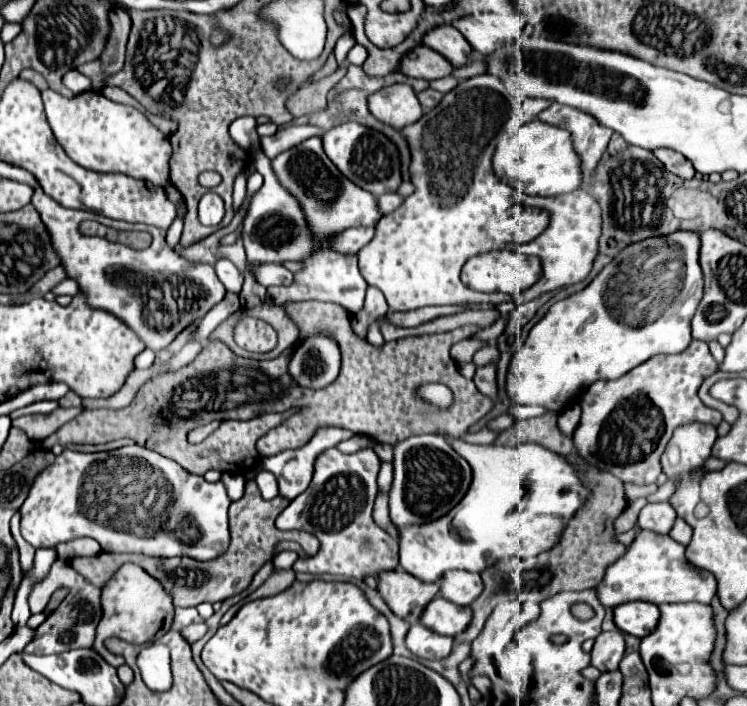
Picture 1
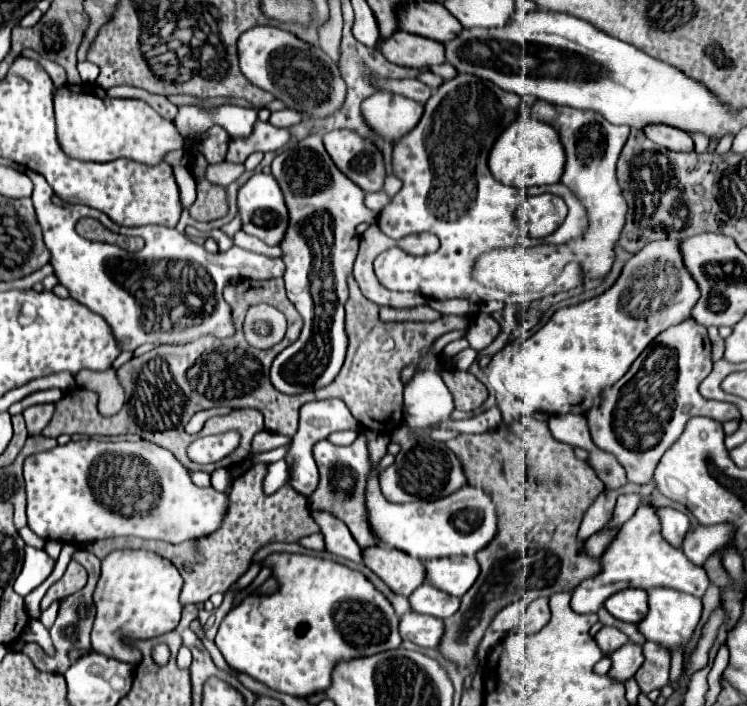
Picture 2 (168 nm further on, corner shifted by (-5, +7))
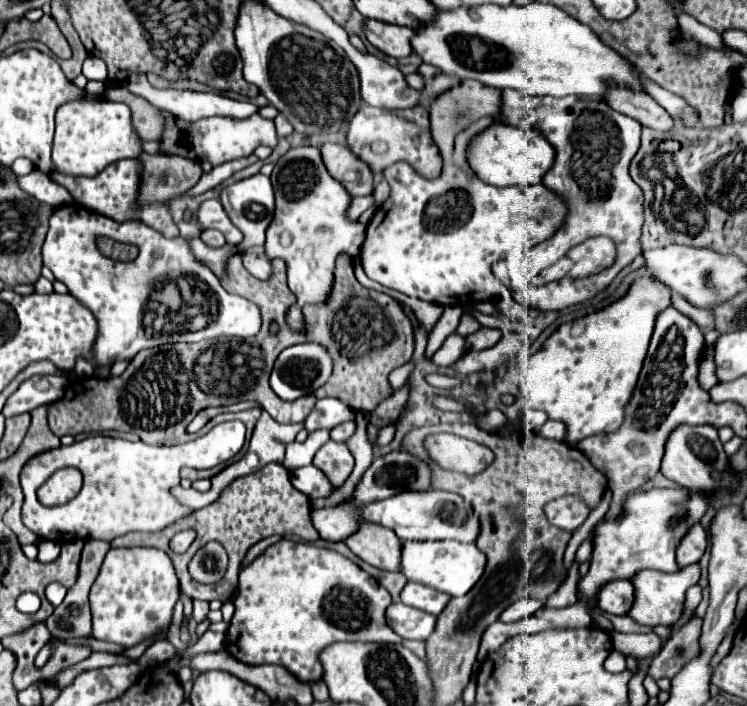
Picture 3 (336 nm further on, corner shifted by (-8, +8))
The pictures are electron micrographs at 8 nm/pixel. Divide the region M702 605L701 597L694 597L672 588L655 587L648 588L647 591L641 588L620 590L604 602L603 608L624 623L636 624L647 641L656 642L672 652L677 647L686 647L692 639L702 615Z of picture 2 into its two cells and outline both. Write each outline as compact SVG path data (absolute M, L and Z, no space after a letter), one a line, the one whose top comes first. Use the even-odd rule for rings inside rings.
M655 587L648 588L647 601L648 612L637 625L639 632L643 633L647 641L656 642L671 652L677 647L686 647L702 615L701 597L694 597L672 588Z
M625 588L612 594L603 604L614 618L638 625L648 612L647 591L641 588Z

